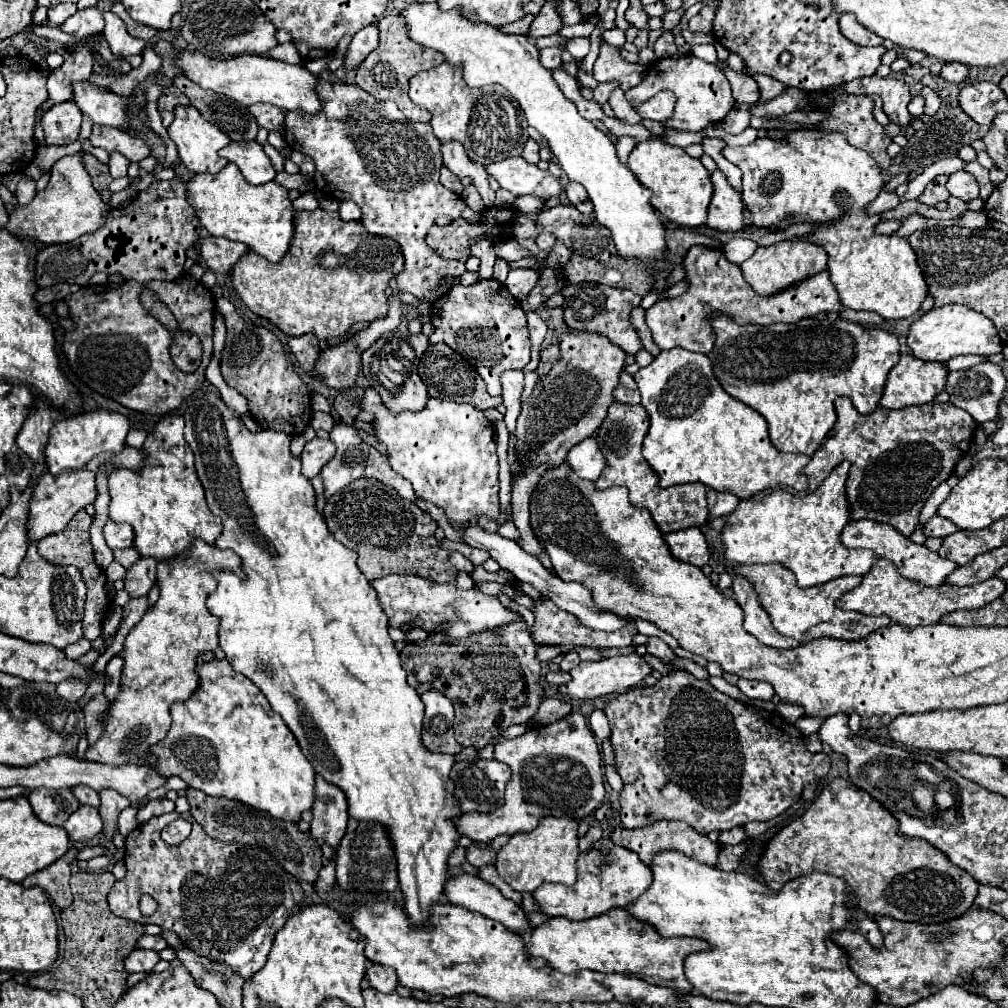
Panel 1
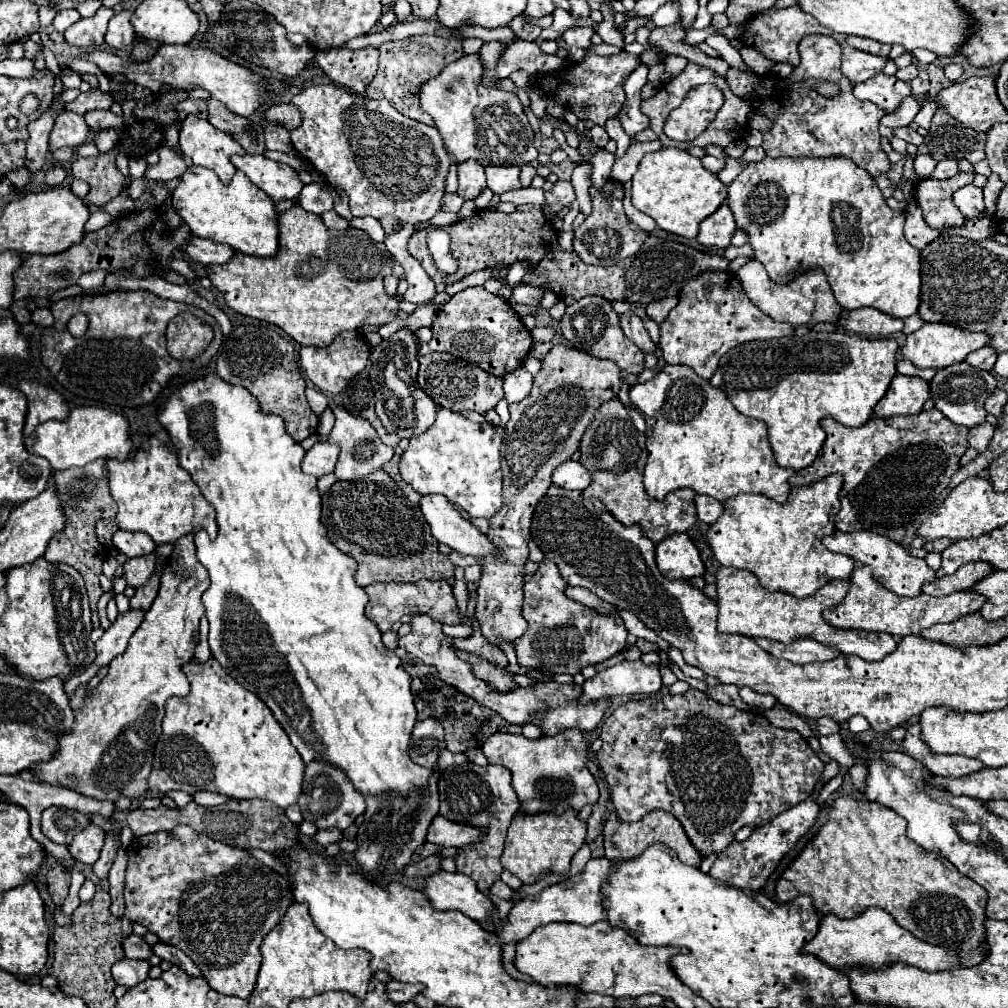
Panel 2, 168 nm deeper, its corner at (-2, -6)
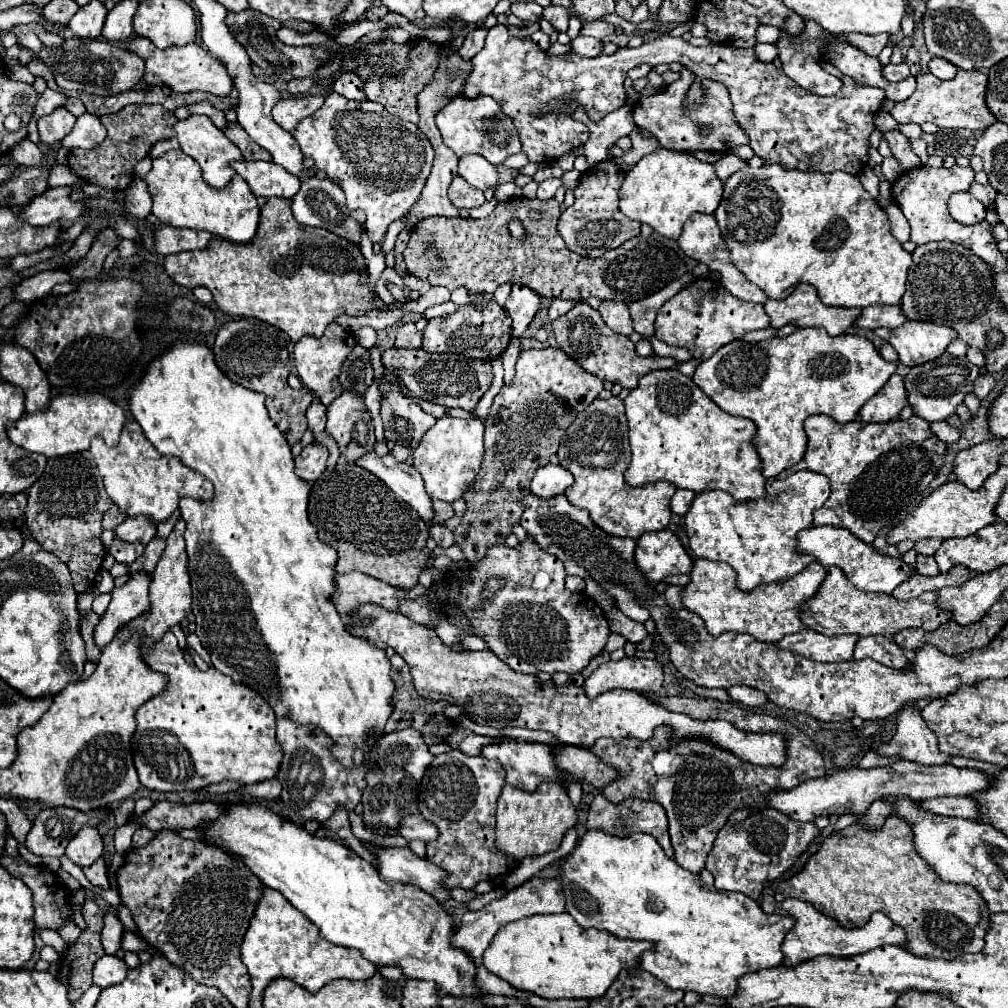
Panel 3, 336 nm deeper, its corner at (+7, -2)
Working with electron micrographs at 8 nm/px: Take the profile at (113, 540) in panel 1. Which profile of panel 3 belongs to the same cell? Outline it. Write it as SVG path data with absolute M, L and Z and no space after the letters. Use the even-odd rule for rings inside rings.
M141 516L141 518L127 518L113 532L115 532L115 538L119 538L123 542L147 544L155 536L155 524L151 524L145 516Z

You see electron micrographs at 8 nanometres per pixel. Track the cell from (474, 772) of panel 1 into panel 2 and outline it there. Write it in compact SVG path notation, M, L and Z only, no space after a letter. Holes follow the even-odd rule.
M466 762L464 766L450 766L440 776L438 792L440 792L440 812L438 812L440 816L452 822L470 824L470 826L484 830L483 838L474 844L459 848L454 860L456 860L458 872L464 872L466 876L474 878L476 886L482 892L488 892L490 886L500 878L504 870L500 864L500 856L503 853L512 816L520 808L518 796L512 788L510 770L504 766L496 766L496 764L476 766L472 762Z

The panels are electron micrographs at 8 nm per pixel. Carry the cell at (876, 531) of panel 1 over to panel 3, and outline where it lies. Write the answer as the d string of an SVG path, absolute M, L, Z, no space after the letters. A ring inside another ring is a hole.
M819 526L819 528L807 528L801 530L797 536L797 548L803 554L811 554L821 562L823 566L839 566L851 584L855 584L861 592L887 592L891 594L901 582L913 576L913 568L905 564L901 558L891 558L887 554L879 554L871 544L859 542L855 534L843 528L835 526Z

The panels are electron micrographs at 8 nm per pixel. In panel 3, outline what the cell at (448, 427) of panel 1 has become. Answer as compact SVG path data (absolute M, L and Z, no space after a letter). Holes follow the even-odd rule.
M451 416L439 418L435 426L427 432L427 436L421 438L419 446L395 446L391 450L391 456L399 462L407 462L407 458L413 458L413 466L421 472L427 494L431 498L445 502L463 500L463 494L475 490L471 482L475 482L483 460L483 422Z

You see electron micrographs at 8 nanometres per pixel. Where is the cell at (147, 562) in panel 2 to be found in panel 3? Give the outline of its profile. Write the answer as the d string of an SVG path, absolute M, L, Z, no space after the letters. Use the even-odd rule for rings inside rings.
M113 540L113 546L111 546L111 556L121 562L121 564L127 564L131 566L135 562L135 558L139 556L139 546L135 544L127 544L123 540Z

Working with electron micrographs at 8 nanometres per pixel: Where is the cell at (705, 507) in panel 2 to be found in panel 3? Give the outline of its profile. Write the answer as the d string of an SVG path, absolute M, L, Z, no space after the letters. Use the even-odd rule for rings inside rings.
M677 490L673 494L673 498L671 498L671 510L675 514L685 516L689 506L691 506L691 502L693 502L693 498L695 498L695 492L691 492L691 490Z

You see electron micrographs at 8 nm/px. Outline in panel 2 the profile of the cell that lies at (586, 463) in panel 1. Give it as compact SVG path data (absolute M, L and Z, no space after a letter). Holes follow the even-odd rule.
M576 460L560 464L552 474L552 484L566 490L584 490L588 482L592 482L592 478L588 478L588 470L584 470L584 466L580 466Z

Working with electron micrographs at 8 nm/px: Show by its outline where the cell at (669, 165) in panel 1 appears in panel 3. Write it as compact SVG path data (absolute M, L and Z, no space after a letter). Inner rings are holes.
M657 148L627 172L619 194L619 210L631 220L649 224L661 236L677 240L683 232L683 224L693 212L713 214L717 210L721 192L723 182L717 178L711 164L697 160L687 152Z

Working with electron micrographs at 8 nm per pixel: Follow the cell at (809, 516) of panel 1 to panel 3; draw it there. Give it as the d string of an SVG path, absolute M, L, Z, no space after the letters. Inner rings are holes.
M809 470L795 472L783 480L769 478L765 490L765 498L749 502L737 502L723 490L701 492L685 516L689 546L695 556L729 564L737 572L737 586L741 590L753 590L769 582L785 582L815 562L815 558L797 550L797 534L813 526L813 512L831 494L827 478Z

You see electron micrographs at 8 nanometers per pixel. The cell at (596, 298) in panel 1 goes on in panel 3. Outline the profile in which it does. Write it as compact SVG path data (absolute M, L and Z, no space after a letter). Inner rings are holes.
M577 302L567 314L551 322L557 346L565 350L575 362L579 362L587 372L609 380L609 382L619 382L623 388L635 388L637 380L657 368L673 368L675 360L673 358L661 358L661 356L649 356L649 358L639 358L635 352L633 342L627 336L615 334L611 328L605 326L601 314L591 308L587 302Z

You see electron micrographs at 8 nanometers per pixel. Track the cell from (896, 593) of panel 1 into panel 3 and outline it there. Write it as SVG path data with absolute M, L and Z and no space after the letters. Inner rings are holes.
M831 566L827 572L827 578L817 592L813 600L801 606L801 620L807 628L821 632L825 636L839 636L839 634L857 634L857 636L893 636L899 630L905 628L923 628L923 630L935 630L937 626L951 620L949 610L941 610L937 606L937 592L931 592L931 602L923 602L921 598L915 600L897 600L891 594L879 594L879 592L861 592L847 582L847 576L837 568Z

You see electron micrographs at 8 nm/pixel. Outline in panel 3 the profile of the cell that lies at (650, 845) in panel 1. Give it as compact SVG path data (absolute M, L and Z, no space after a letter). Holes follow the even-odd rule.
M603 794L595 796L595 800L591 802L591 808L589 808L589 818L587 818L587 828L589 830L601 830L601 832L607 832L607 834L613 834L613 836L619 836L619 838L627 838L635 832L645 832L645 834L651 834L657 838L657 842L663 846L665 854L669 858L673 858L673 846L671 846L671 838L669 838L669 828L667 828L667 816L665 816L665 810L661 804L657 802L651 802L651 800L639 800L639 798L629 798L621 804L613 804L609 802Z

